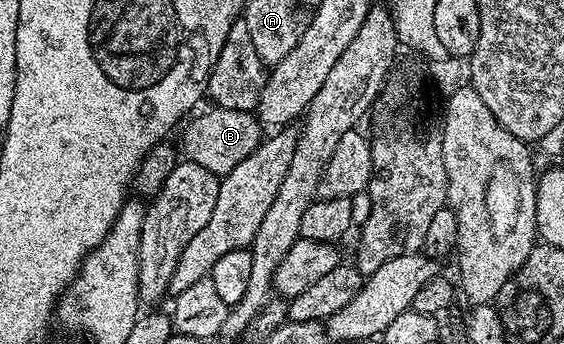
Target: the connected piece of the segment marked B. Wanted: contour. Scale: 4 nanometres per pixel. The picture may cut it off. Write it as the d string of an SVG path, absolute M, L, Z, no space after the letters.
M211 106L209 110L203 115L195 114L181 128L182 151L189 162L204 165L204 169L221 177L227 175L236 165L240 165L244 157L252 154L264 138L264 128L259 123L257 114L248 111L233 111L216 106Z

